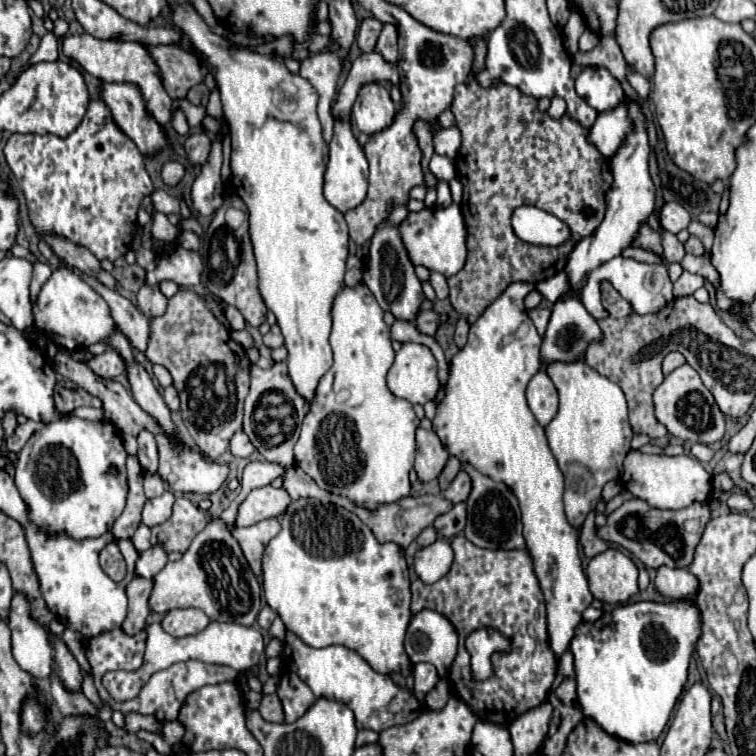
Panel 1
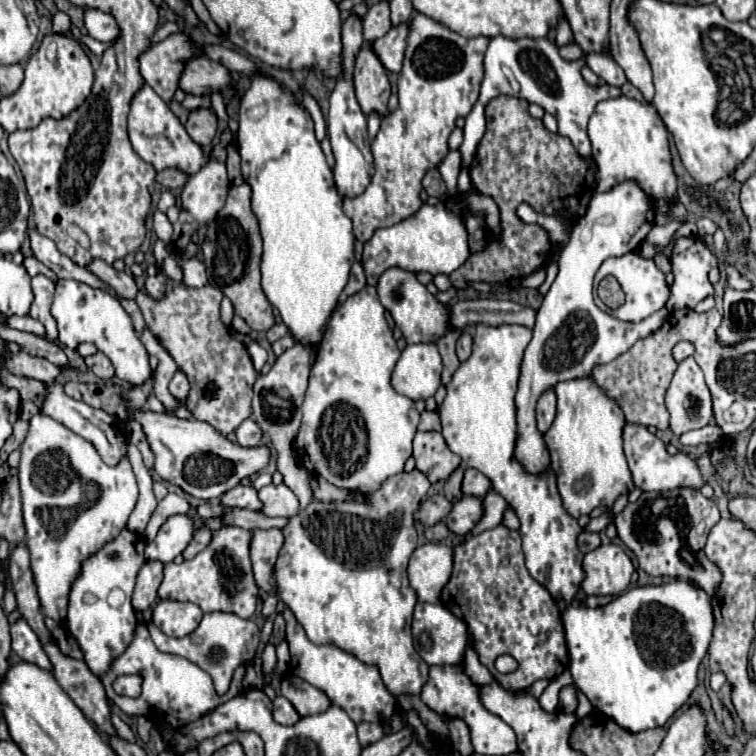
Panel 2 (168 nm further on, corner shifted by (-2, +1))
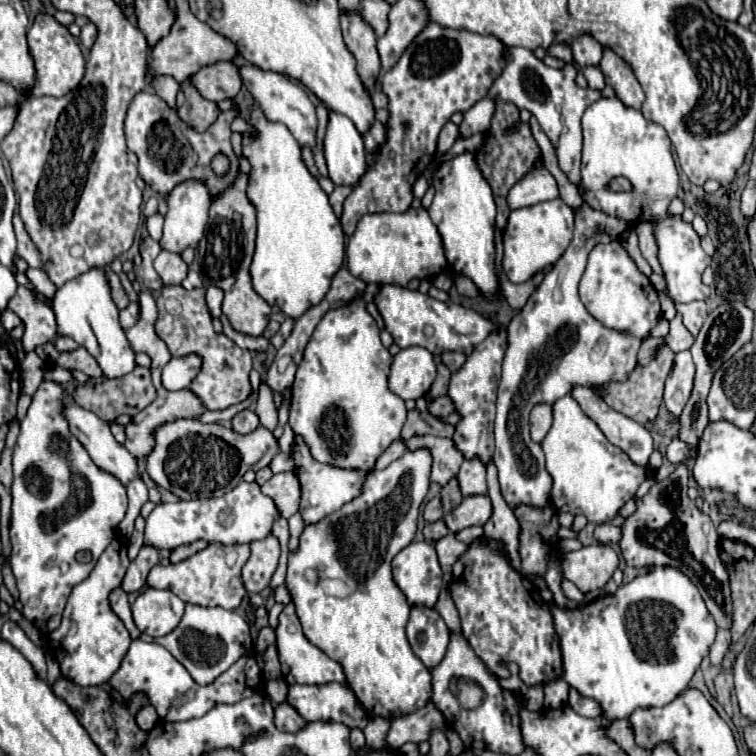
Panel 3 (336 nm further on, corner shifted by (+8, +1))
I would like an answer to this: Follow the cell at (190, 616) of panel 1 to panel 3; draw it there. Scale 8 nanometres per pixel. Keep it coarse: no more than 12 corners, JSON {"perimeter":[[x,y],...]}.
{"perimeter":[[148,587],[132,605],[142,633],[162,637],[184,615],[184,601]]}

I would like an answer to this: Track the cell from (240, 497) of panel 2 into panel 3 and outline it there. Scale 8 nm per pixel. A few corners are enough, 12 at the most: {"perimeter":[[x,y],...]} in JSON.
{"perimeter":[[258,483],[216,499],[160,503],[146,545],[264,539],[278,519]]}

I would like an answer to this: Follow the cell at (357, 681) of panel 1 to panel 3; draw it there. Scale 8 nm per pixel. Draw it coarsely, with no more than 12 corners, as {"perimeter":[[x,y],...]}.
{"perimeter":[[284,605],[276,647],[286,683],[342,683],[342,665],[302,633]]}

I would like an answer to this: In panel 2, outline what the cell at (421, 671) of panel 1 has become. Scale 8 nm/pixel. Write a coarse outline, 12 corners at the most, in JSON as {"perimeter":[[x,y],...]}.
{"perimeter":[[430,667],[420,699],[470,727],[476,753],[516,753],[516,733],[464,667]]}

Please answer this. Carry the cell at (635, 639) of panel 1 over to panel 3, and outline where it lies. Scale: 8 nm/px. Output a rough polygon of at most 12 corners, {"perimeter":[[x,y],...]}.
{"perimeter":[[654,567],[552,609],[562,679],[608,721],[664,707],[716,639]]}

